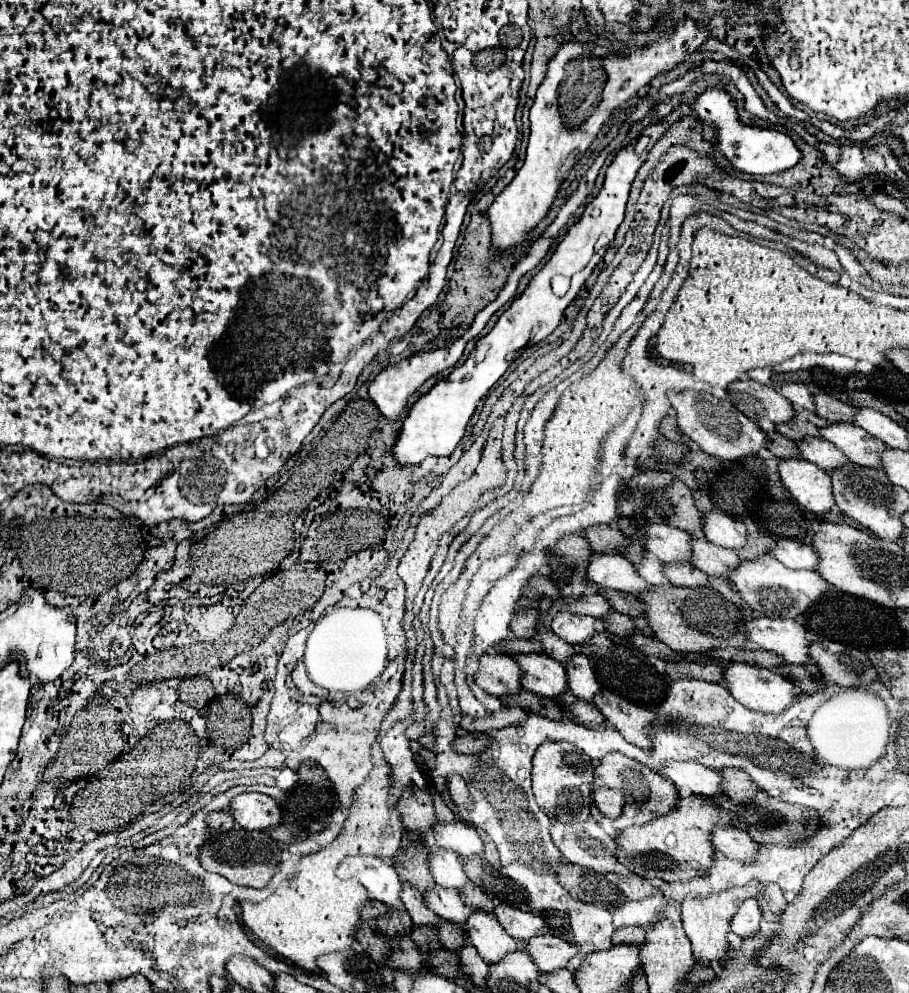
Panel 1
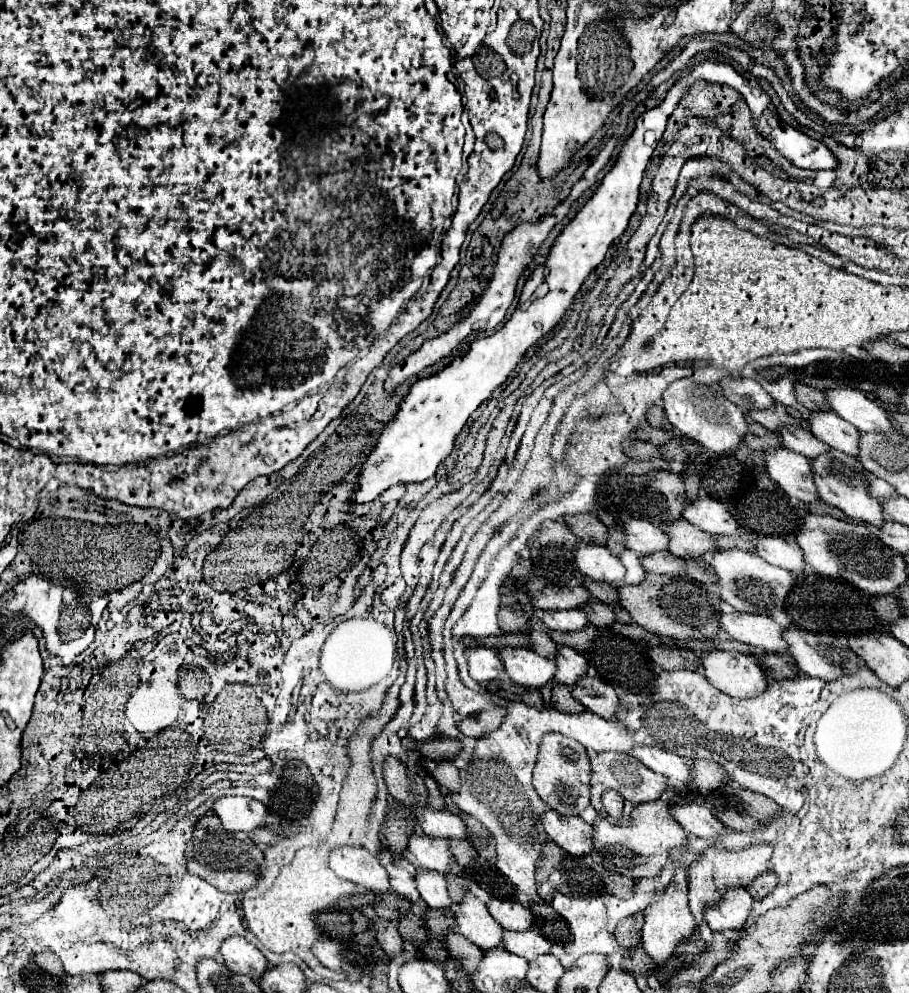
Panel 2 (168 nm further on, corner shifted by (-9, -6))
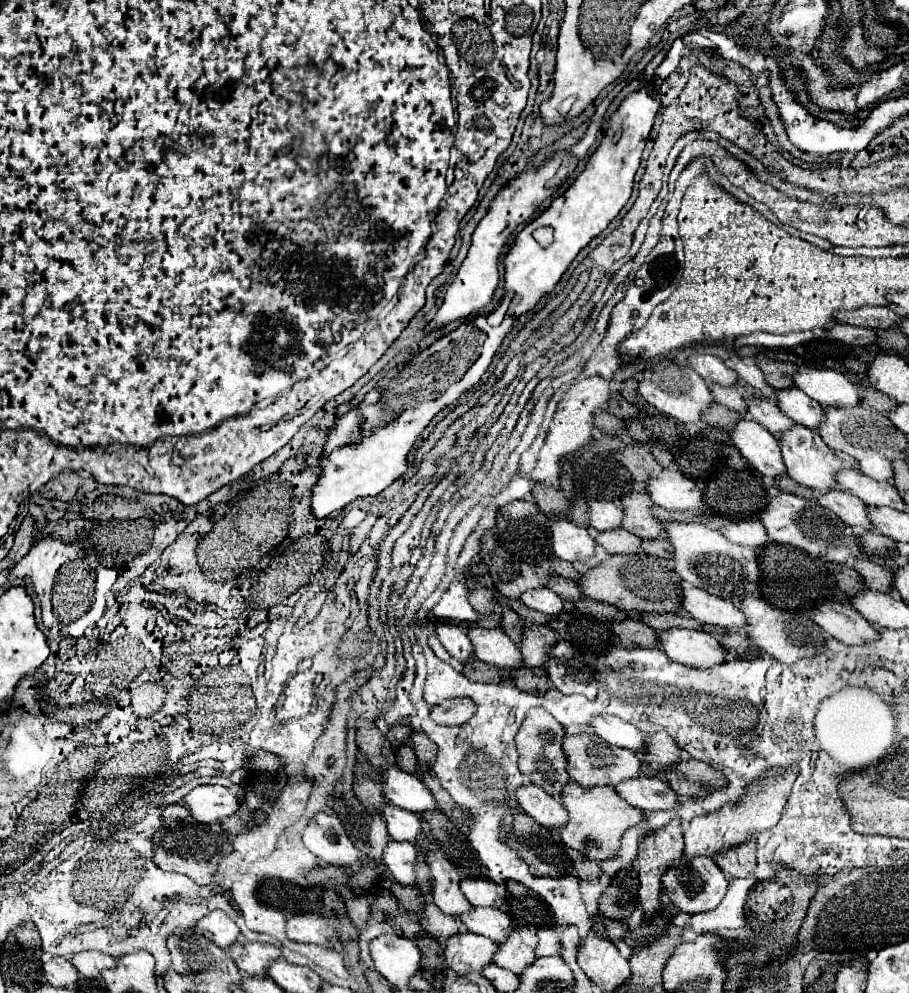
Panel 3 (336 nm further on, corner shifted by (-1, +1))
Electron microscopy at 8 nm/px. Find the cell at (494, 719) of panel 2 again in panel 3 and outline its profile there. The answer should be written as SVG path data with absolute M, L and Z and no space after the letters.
M451 698L443 700L441 704L433 706L431 720L441 726L453 726L453 724L465 724L475 714L475 702L469 698Z

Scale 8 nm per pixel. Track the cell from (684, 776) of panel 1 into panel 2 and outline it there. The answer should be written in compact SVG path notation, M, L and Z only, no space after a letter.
M637 747L633 751L633 757L637 757L643 765L647 765L651 771L661 773L669 779L669 785L673 787L687 787L691 783L691 765L669 751L663 749L655 749L655 747Z

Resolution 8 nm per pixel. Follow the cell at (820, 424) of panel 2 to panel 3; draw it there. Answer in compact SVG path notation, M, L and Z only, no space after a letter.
M789 386L783 390L777 390L777 406L779 410L789 416L793 422L803 424L807 428L817 428L819 420L823 418L823 406L815 404L805 392L799 392L799 388Z

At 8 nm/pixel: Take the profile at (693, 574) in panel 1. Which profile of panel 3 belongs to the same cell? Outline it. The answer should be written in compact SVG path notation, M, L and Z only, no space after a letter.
M615 528L607 532L599 532L595 536L595 544L603 546L609 554L635 554L639 550L641 538L637 538L635 534L623 528Z

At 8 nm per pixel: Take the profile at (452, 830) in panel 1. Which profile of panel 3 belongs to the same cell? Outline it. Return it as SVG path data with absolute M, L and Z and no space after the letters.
M397 766L383 768L381 774L383 774L383 794L391 804L407 808L409 812L415 814L437 810L435 798L413 774L407 774Z

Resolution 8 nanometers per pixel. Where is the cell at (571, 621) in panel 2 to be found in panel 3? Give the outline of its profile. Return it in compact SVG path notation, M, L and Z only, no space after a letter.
M537 588L537 590L527 590L521 594L521 602L537 612L549 614L549 616L557 616L563 610L563 602L561 598L551 592L549 588Z

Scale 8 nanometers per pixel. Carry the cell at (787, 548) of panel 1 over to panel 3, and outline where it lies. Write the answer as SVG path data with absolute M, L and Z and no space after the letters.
M757 518L739 520L739 522L725 522L725 526L721 528L721 534L727 540L731 540L735 544L743 544L753 550L759 550L771 542L767 532L763 532L763 524L759 524Z

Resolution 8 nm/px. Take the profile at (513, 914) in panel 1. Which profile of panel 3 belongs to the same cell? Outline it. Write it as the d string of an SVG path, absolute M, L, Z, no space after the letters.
M461 878L459 888L473 906L491 906L491 904L497 904L497 908L505 906L507 890L503 884L495 884L485 878Z

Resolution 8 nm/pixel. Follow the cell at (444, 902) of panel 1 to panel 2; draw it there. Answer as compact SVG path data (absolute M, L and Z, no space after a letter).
M417 869L417 889L431 909L453 909L455 903L447 891L447 879L437 871L419 871Z

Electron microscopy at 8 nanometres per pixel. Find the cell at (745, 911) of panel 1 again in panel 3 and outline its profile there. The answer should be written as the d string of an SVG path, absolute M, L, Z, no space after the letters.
M683 856L681 860L675 860L675 864L671 864L671 868L667 868L667 872L663 874L663 890L679 910L697 914L719 906L719 902L727 894L727 878L721 868L707 856L695 856L691 860Z

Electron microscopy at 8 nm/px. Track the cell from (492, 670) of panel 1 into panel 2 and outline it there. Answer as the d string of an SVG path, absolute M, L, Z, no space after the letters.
M475 647L475 649L467 649L465 655L467 655L467 661L469 661L469 675L477 683L497 681L505 675L503 661L497 657L497 653L493 653L493 649Z

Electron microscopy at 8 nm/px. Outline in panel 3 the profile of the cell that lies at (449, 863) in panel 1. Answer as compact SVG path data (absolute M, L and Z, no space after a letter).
M389 802L381 808L381 814L387 822L387 832L393 840L413 844L417 840L417 836L421 834L421 820L417 818L417 814L407 812Z

